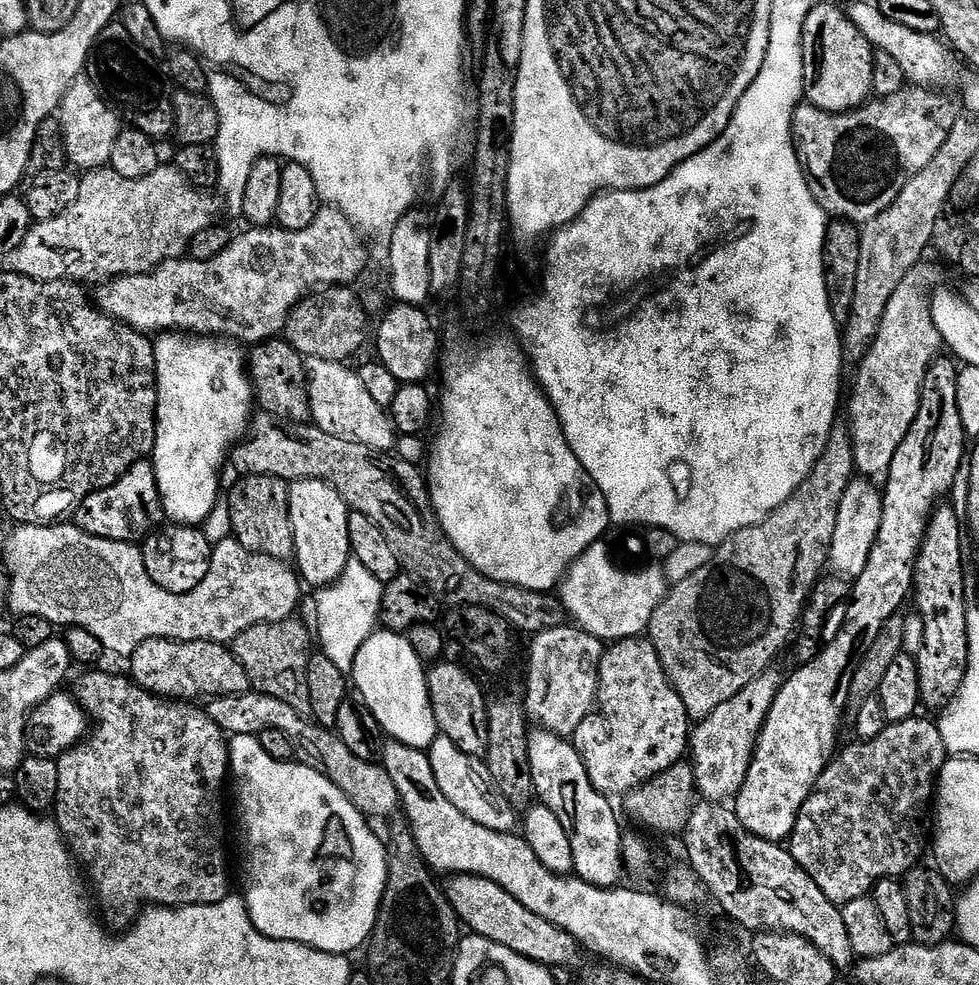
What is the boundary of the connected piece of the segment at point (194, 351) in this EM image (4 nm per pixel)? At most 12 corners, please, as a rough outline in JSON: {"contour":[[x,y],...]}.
{"contour":[[157,335],[165,517],[200,526],[250,424],[239,347]]}

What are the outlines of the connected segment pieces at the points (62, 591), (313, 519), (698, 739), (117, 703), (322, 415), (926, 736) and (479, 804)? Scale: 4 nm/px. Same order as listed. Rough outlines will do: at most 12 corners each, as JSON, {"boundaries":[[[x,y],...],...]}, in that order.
{"boundaries":[[[72,522],[8,540],[8,603],[147,640],[231,642],[289,619],[301,581],[234,538],[193,592]],[[327,480],[291,481],[294,564],[333,585],[352,556],[348,503]],[[752,681],[689,733],[697,793],[733,801],[775,683]],[[85,671],[54,819],[109,929],[229,895],[207,711]],[[306,368],[311,423],[377,454],[393,451],[389,413],[359,371]],[[939,727],[828,764],[790,837],[843,906],[921,863]],[[437,735],[438,790],[478,826],[511,833],[517,809],[480,756]]]}

